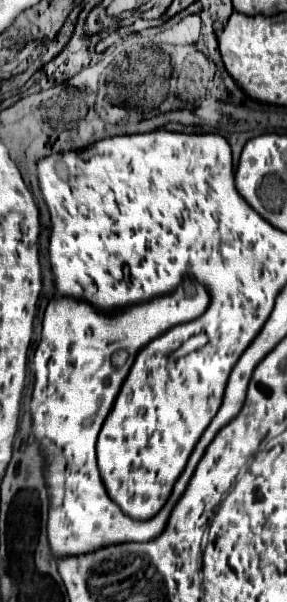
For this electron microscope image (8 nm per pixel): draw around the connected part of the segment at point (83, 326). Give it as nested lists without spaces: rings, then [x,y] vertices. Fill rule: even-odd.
[[[189,279],[183,281],[171,295],[127,307],[113,315],[97,313],[97,309],[93,309],[91,305],[81,305],[81,301],[73,301],[69,297],[57,297],[47,305],[43,317],[41,343],[33,355],[35,389],[31,399],[31,417],[33,417],[31,429],[42,451],[41,445],[47,445],[47,449],[55,447],[55,451],[63,455],[65,463],[63,503],[59,507],[51,507],[49,497],[47,537],[55,559],[89,555],[97,549],[117,543],[147,543],[157,539],[163,533],[173,507],[185,493],[197,463],[205,455],[207,445],[241,411],[247,389],[223,397],[223,405],[217,417],[213,417],[209,429],[205,429],[205,433],[201,435],[201,441],[193,449],[193,457],[189,457],[185,473],[181,473],[177,485],[173,487],[173,497],[169,497],[165,509],[161,509],[157,517],[149,521],[133,521],[109,499],[97,471],[95,441],[107,413],[113,407],[121,383],[125,381],[131,369],[137,351],[157,335],[171,329],[173,325],[197,319],[207,309],[207,305],[209,305],[207,289],[197,281]],[[121,349],[129,353],[129,359],[123,367],[113,367],[111,357],[115,351]]]

